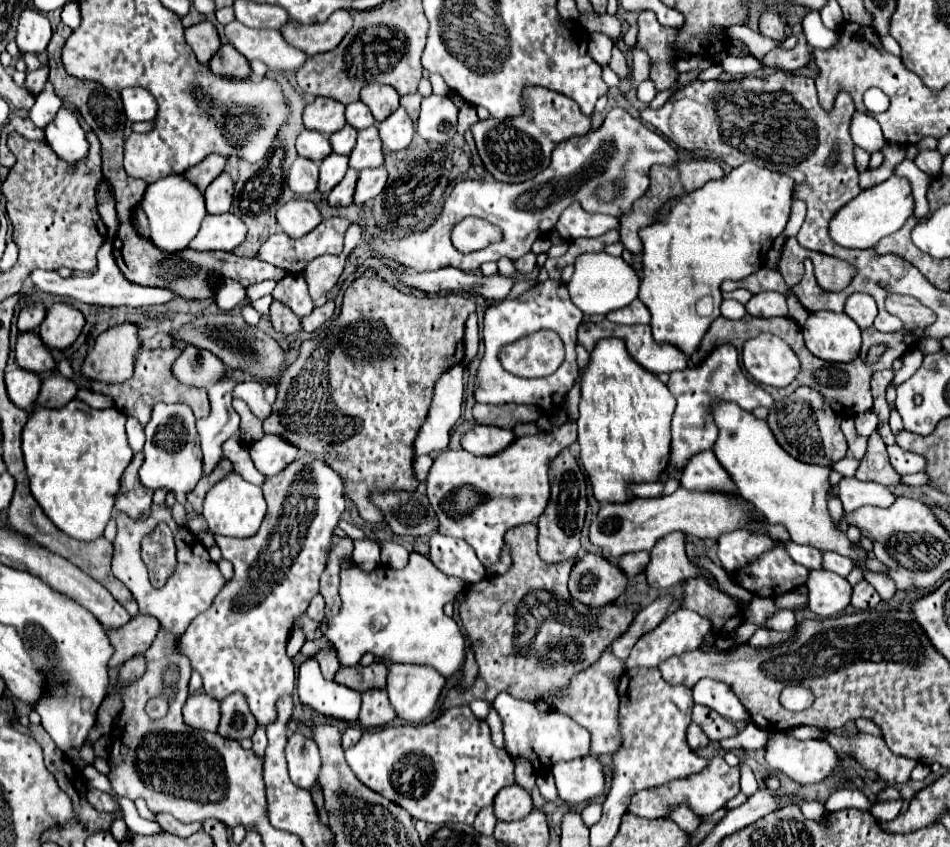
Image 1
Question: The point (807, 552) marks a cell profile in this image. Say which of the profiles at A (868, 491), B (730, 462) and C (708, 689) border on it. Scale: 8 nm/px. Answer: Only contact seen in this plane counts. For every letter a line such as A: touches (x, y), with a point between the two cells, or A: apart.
A: apart
B: touches (807, 544)
C: apart

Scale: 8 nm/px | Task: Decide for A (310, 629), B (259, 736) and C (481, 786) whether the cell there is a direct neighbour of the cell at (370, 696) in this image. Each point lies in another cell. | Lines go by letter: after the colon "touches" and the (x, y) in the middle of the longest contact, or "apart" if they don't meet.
A: apart
B: apart
C: touches (379, 727)

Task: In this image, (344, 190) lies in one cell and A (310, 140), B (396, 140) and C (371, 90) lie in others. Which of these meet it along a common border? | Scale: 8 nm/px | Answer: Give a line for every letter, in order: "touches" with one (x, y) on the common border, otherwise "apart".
A: apart
B: apart
C: apart

